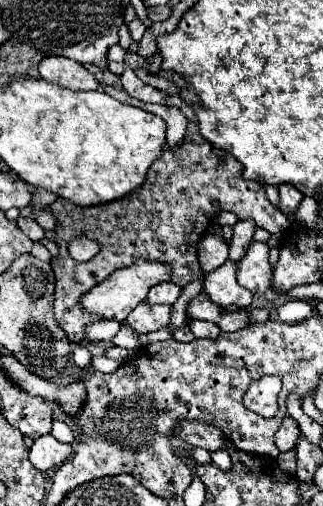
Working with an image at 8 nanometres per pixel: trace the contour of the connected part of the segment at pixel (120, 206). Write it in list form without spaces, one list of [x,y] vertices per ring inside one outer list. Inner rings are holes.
[[[190,123],[188,131],[188,139],[178,151],[164,147],[162,157],[152,163],[144,185],[130,193],[130,197],[96,207],[78,207],[66,199],[56,199],[48,205],[48,211],[56,219],[54,241],[58,245],[58,257],[50,261],[56,277],[54,313],[70,343],[84,341],[86,327],[98,319],[82,309],[82,295],[104,281],[112,271],[130,267],[136,259],[148,259],[168,263],[172,267],[174,281],[182,287],[196,277],[202,277],[196,245],[214,223],[216,209],[212,207],[212,201],[218,201],[220,209],[236,213],[238,219],[254,219],[256,225],[268,233],[280,233],[290,225],[290,219],[268,201],[264,187],[242,177],[242,165],[230,153],[198,137],[196,123]],[[74,237],[88,237],[96,241],[100,251],[90,261],[76,263],[68,255],[68,243]]]

